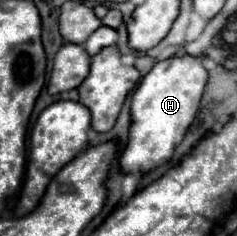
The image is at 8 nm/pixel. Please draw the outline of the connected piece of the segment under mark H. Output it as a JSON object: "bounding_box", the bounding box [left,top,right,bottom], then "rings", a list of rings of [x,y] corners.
{"bounding_box":[119,57,207,175],"rings":[[[171,57],[157,61],[155,67],[141,79],[131,95],[131,125],[129,141],[119,157],[119,169],[125,175],[145,175],[173,157],[175,147],[183,141],[193,117],[199,109],[199,99],[207,83],[203,57]]]}

